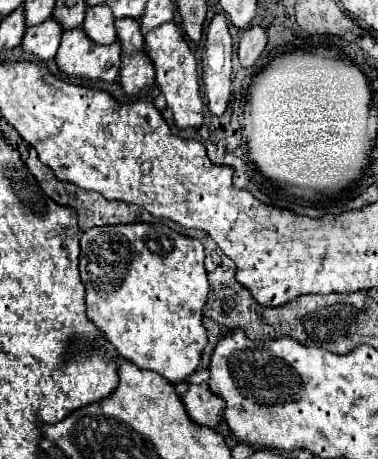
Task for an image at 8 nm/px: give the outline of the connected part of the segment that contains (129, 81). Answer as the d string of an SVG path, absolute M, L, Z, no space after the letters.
M116 19L116 31L118 41L122 43L122 67L118 81L128 95L140 95L156 83L154 65L144 53L144 35L140 31L140 21Z

